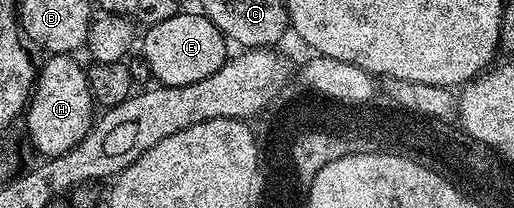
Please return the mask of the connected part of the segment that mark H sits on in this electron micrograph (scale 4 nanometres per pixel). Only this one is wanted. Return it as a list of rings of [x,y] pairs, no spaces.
[[[73,54],[50,55],[49,61],[42,68],[40,65],[39,71],[36,73],[33,95],[29,97],[29,103],[23,113],[23,125],[25,124],[25,132],[29,135],[34,150],[42,152],[42,157],[52,158],[71,151],[88,134],[89,129],[95,123],[95,112],[93,116],[95,101],[89,89],[89,78],[86,69],[77,65],[77,58]]]

